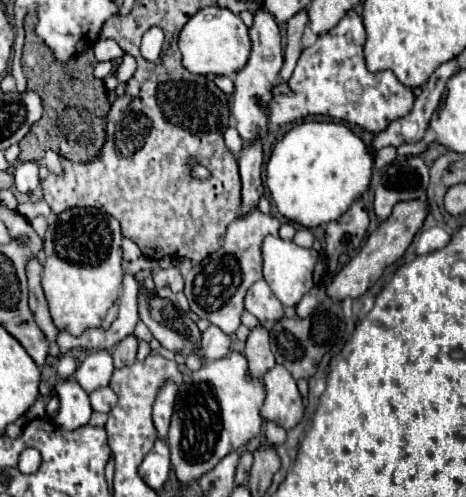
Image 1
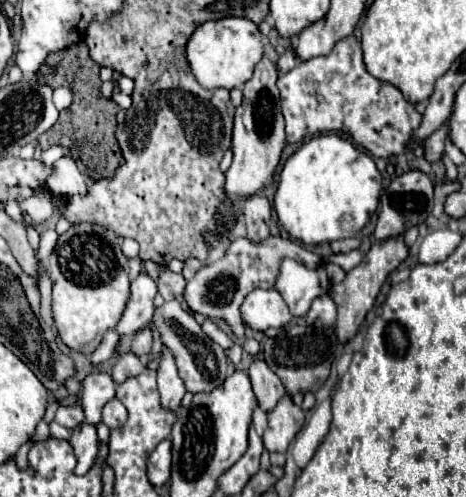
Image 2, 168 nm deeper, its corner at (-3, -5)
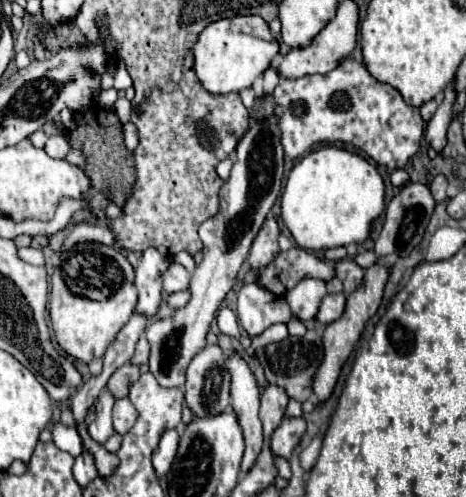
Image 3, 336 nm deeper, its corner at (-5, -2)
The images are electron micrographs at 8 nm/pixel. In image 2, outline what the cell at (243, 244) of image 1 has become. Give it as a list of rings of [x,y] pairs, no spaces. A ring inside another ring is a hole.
[[[269,236],[263,242],[253,242],[249,238],[233,238],[227,252],[213,264],[203,266],[185,288],[185,302],[189,308],[205,318],[219,318],[225,320],[225,324],[231,328],[235,338],[245,336],[245,322],[241,318],[241,304],[245,296],[255,288],[273,288],[275,274],[279,270],[279,262],[283,258],[295,258],[297,262],[303,262],[305,266],[317,268],[321,264],[321,256],[307,250],[305,246],[283,238],[283,236]]]

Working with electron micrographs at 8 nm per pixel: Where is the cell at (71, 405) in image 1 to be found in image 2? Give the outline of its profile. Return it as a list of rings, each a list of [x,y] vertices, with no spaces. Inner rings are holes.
[[[81,422],[79,426],[75,426],[71,430],[71,446],[77,454],[77,468],[75,468],[75,474],[85,474],[91,466],[93,466],[93,460],[97,456],[97,430],[93,424],[89,422]]]

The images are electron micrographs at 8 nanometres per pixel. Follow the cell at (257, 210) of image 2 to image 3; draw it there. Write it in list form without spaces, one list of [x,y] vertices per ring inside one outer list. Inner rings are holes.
[[[269,215],[261,227],[257,239],[253,241],[253,247],[251,247],[251,253],[247,259],[249,269],[253,273],[259,273],[275,259],[277,253],[279,253],[279,225],[273,219],[273,215]]]

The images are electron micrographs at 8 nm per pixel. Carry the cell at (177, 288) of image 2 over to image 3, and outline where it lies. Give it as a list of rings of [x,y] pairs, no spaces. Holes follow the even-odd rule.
[[[171,263],[169,269],[163,273],[163,289],[165,293],[177,293],[177,291],[185,291],[189,287],[189,279],[191,275],[187,273],[187,269],[179,263]]]

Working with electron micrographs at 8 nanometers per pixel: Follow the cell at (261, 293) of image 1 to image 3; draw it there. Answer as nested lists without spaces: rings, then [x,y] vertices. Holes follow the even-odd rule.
[[[243,283],[239,293],[237,293],[237,317],[239,317],[239,323],[241,327],[251,335],[261,335],[269,325],[273,323],[287,323],[293,315],[289,311],[289,305],[285,303],[285,299],[281,297],[275,297],[271,291],[259,287],[257,283]]]

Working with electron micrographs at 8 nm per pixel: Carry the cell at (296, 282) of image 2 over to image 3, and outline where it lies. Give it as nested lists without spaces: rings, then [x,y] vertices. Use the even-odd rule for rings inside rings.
[[[303,279],[301,283],[297,283],[293,287],[293,291],[289,291],[285,295],[293,317],[301,319],[301,321],[309,321],[317,315],[321,299],[327,295],[325,289],[325,281],[319,279]]]

